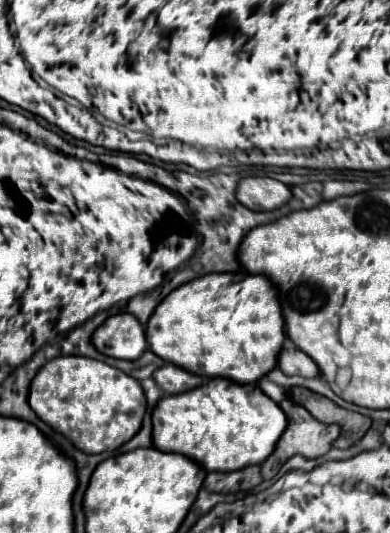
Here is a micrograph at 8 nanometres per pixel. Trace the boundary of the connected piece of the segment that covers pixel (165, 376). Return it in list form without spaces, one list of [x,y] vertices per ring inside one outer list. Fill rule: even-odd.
[[[165,364],[161,366],[155,374],[153,380],[161,390],[167,394],[181,394],[183,390],[193,390],[195,386],[201,386],[201,376],[195,376],[175,364]]]

